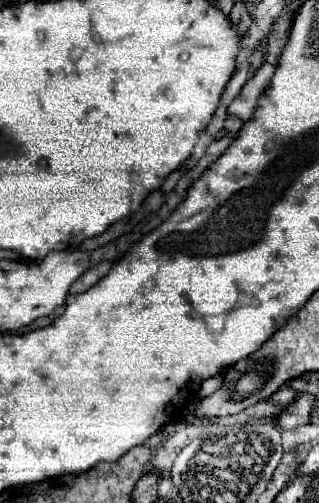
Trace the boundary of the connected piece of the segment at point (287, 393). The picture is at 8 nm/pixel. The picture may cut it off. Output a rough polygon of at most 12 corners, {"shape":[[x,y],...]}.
{"shape":[[281,386],[273,394],[273,402],[291,404],[297,392],[289,386]]}

